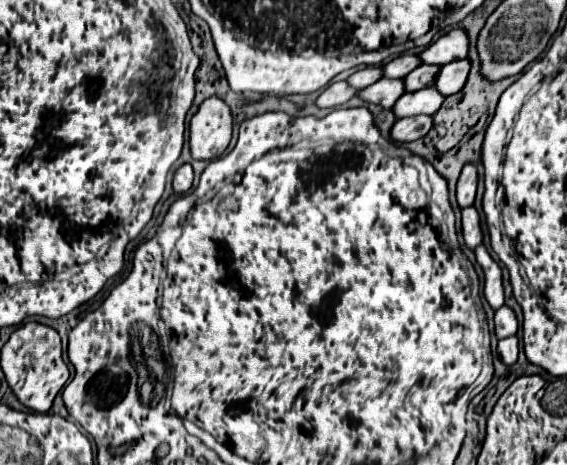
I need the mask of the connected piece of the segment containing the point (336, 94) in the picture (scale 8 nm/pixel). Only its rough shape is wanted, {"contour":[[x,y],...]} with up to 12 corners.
{"contour":[[348,82],[322,90],[316,104],[334,108],[346,104],[356,90]]}

